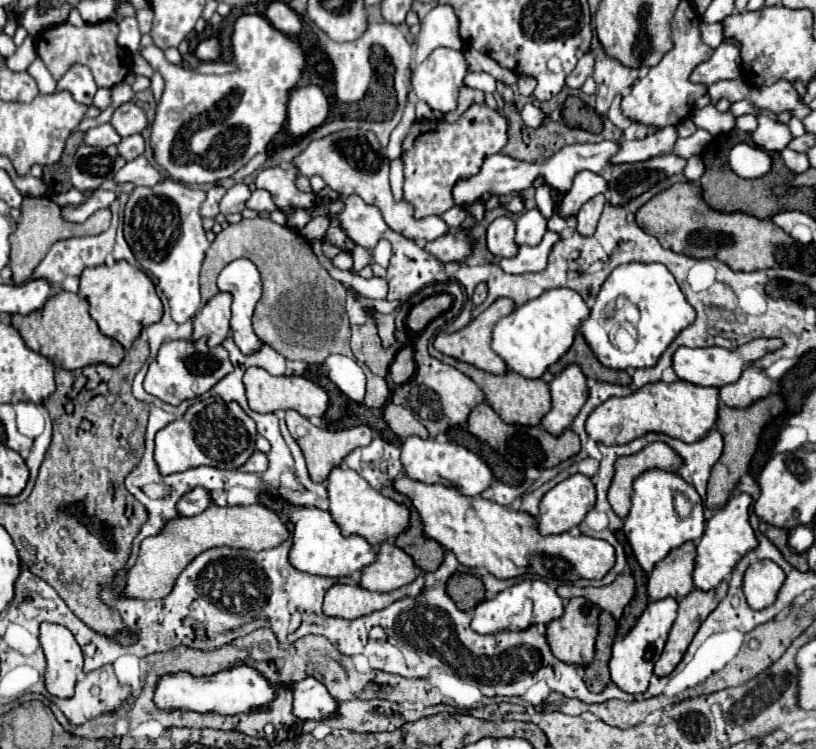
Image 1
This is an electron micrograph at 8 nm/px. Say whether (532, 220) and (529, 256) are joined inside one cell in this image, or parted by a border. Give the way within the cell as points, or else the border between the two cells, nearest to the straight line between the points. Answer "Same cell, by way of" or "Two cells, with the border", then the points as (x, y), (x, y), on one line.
Two cells, with the border (519, 246), (538, 245), (538, 243), (540, 243), (540, 241), (543, 239), (543, 236), (546, 234), (546, 231), (548, 229)

